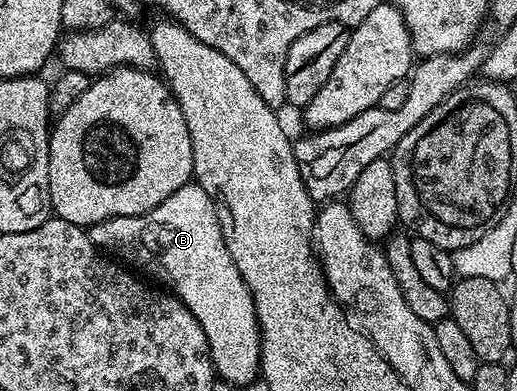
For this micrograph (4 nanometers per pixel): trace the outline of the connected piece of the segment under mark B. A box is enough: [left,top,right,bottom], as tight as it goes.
[88,185,260,357]

